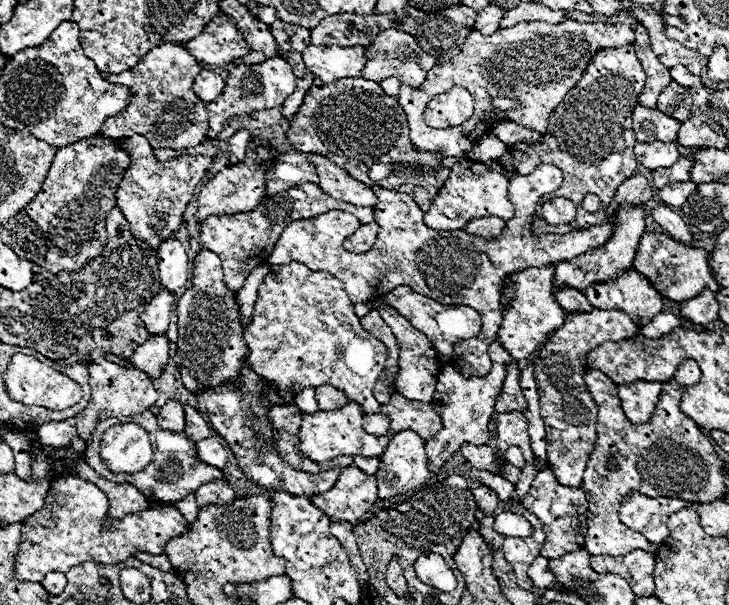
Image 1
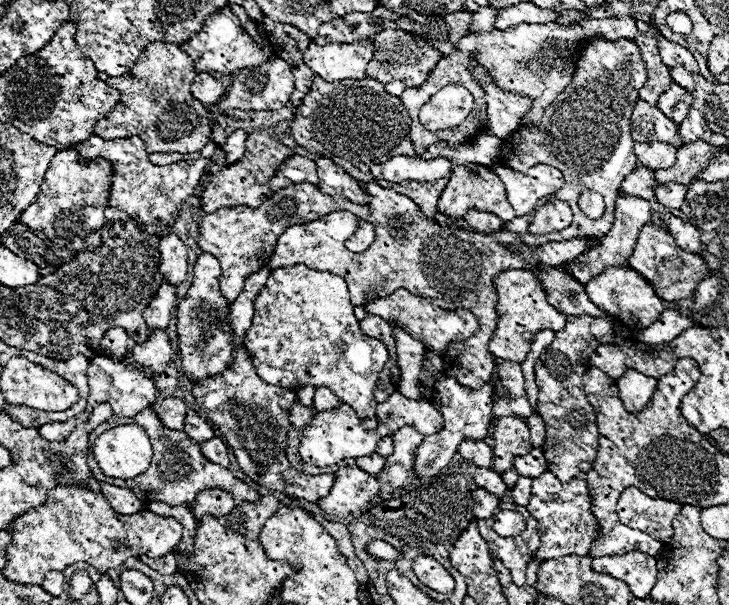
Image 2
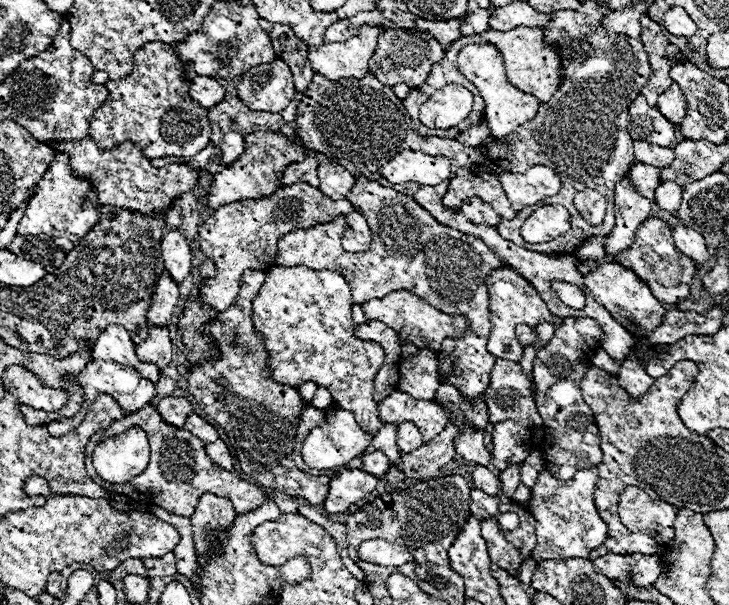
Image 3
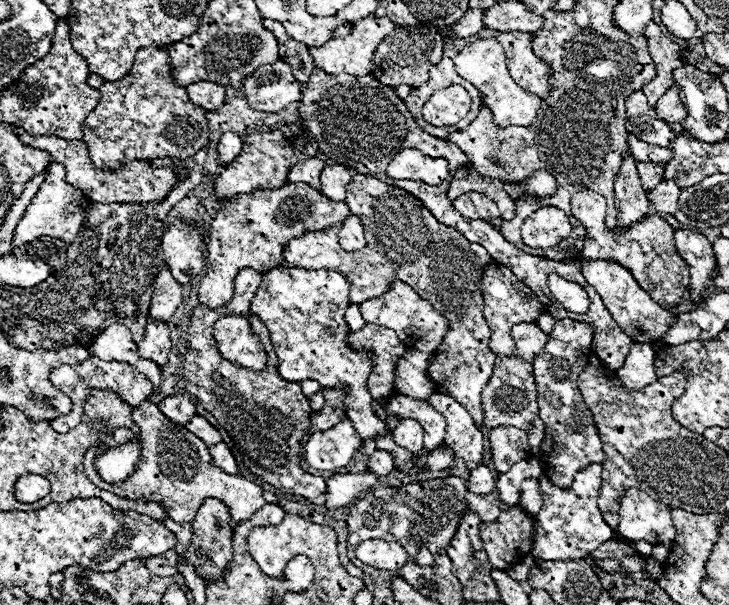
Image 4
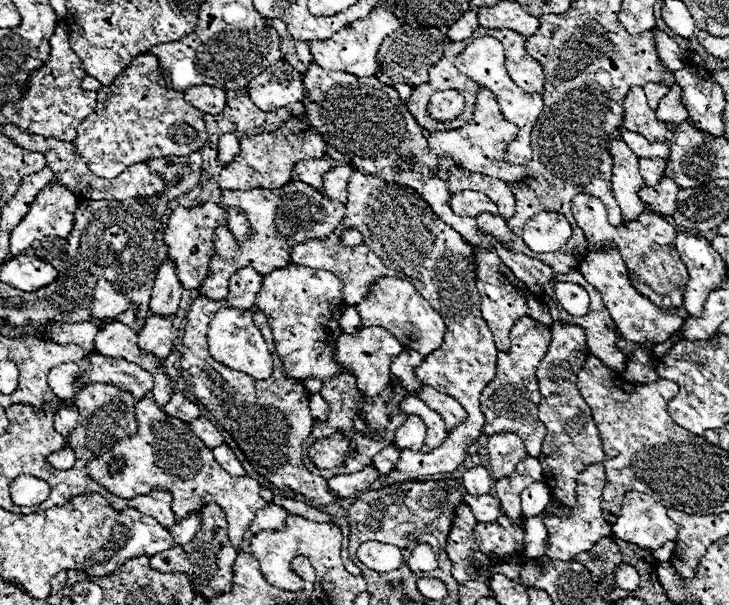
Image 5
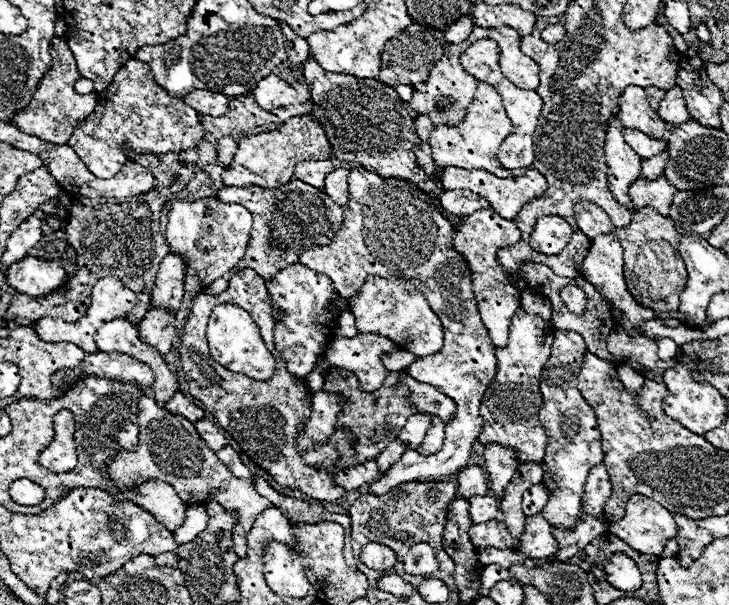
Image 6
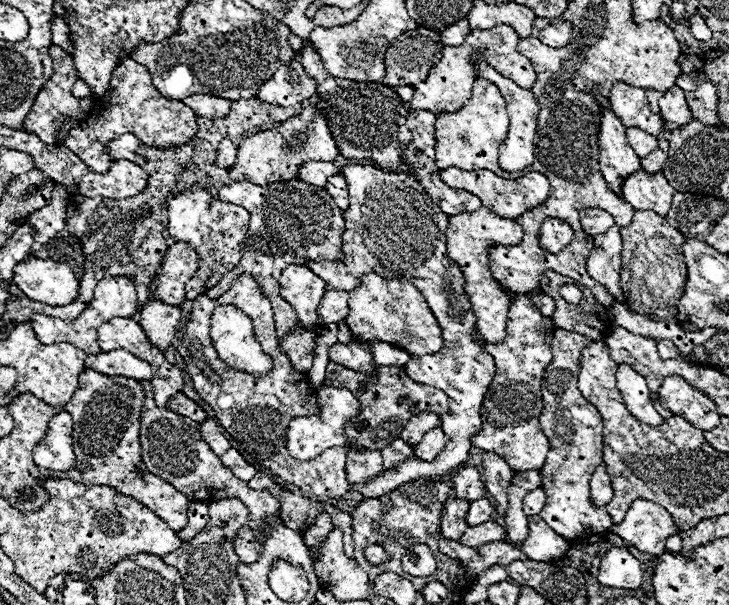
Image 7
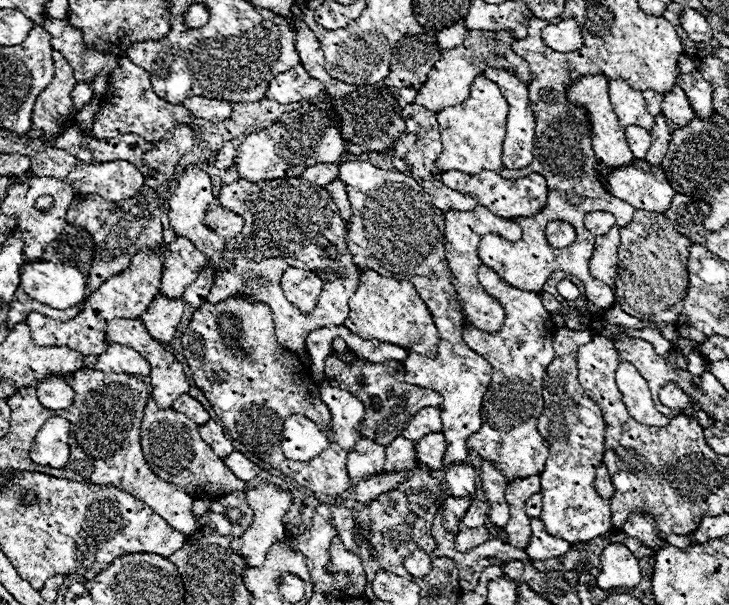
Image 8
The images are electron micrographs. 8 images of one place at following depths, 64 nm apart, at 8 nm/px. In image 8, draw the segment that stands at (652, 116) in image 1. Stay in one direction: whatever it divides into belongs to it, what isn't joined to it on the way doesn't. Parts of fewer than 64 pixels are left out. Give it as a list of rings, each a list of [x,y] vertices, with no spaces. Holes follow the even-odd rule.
[[[616,78],[616,80],[610,80],[608,92],[620,126],[626,128],[630,124],[638,124],[640,128],[646,128],[648,132],[652,132],[654,116],[650,116],[650,112],[646,110],[646,102],[640,90],[632,90],[622,78]]]

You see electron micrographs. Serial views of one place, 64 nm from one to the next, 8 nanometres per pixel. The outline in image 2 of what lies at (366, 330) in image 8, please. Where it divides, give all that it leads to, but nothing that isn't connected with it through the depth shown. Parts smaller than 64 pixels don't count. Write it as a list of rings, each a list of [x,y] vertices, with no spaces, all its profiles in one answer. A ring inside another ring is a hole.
[[[398,288],[386,298],[376,298],[372,302],[368,302],[366,312],[402,326],[406,332],[410,332],[410,336],[414,336],[416,340],[422,340],[426,344],[426,348],[430,348],[432,352],[446,352],[450,342],[460,342],[460,340],[474,336],[474,332],[478,332],[478,326],[480,326],[472,312],[468,312],[464,308],[442,310],[436,304],[432,304],[430,300],[408,292],[406,288]]]

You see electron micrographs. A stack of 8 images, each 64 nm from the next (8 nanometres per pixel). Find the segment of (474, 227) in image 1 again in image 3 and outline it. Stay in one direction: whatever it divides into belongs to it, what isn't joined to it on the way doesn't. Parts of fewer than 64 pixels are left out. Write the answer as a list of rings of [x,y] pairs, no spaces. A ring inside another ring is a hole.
[[[478,198],[466,200],[460,208],[460,212],[466,216],[466,220],[470,220],[472,224],[490,224],[490,226],[498,226],[498,222],[502,220],[488,204],[484,204]]]

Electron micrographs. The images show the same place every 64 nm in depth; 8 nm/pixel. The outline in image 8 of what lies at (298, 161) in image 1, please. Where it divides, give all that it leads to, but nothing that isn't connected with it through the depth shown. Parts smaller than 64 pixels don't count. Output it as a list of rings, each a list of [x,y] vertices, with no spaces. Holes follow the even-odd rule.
[[[314,164],[302,172],[302,178],[316,186],[326,186],[338,176],[338,164]]]

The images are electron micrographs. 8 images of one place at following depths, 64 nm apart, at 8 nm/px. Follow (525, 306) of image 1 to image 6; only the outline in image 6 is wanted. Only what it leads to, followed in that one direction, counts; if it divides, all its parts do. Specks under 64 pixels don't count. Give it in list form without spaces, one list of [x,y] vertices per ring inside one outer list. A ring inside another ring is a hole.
[[[482,210],[474,212],[470,216],[464,216],[464,226],[456,230],[454,236],[454,246],[456,250],[466,258],[470,270],[472,270],[472,280],[474,280],[474,294],[478,296],[478,312],[488,328],[488,334],[494,342],[494,346],[504,348],[508,344],[508,326],[512,322],[512,316],[520,308],[520,296],[522,290],[514,288],[514,280],[510,280],[510,274],[504,272],[504,268],[498,264],[496,252],[500,248],[506,248],[510,244],[516,244],[520,240],[520,230],[514,228],[508,232],[514,224],[502,216],[498,216],[494,210]]]

